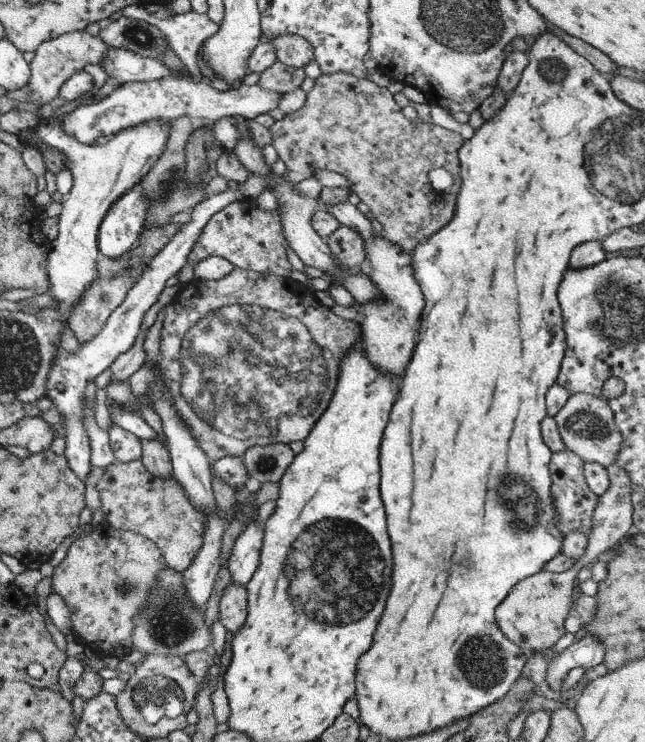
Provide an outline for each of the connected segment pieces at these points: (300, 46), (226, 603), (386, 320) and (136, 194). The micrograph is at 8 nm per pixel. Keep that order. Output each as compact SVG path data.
M279 34L274 38L262 37L273 48L276 61L287 67L303 67L313 59L312 47L298 35Z
M231 582L224 590L218 605L218 620L226 632L237 633L246 620L246 591Z
M317 199L324 212L333 216L337 223L355 230L364 241L366 253L366 273L378 291L378 298L359 306L359 328L364 354L372 366L381 373L391 372L401 376L405 364L409 362L415 346L417 326L424 301L412 276L410 254L405 253L395 244L389 243L383 236L371 236L371 224L365 216L349 202L339 205L325 205Z
M138 185L117 198L99 224L96 237L98 253L117 259L131 250L144 228L149 206Z

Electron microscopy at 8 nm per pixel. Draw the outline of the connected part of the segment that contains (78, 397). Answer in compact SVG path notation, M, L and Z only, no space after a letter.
M240 184L238 190L226 189L223 193L209 193L197 205L192 207L191 220L179 225L177 233L161 248L146 264L140 277L129 288L125 299L108 317L100 332L91 340L79 347L77 352L65 352L57 346L52 367L48 371L44 383L44 396L52 401L53 406L61 413L61 422L55 426L56 432L64 439L64 458L70 470L81 481L85 481L91 469L88 437L82 424L84 390L89 382L107 369L119 354L125 353L139 334L140 323L145 312L151 307L165 287L165 281L179 273L181 267L188 263L189 252L198 240L201 230L219 210L240 199Z

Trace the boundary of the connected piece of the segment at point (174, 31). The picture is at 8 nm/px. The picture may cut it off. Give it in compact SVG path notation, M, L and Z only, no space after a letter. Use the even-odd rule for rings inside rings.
M128 5L121 9L121 16L155 26L165 36L170 50L190 74L191 82L197 84L204 80L197 67L197 50L200 50L203 40L210 38L218 30L218 25L210 22L206 14L190 11L158 20L148 14L143 6Z

